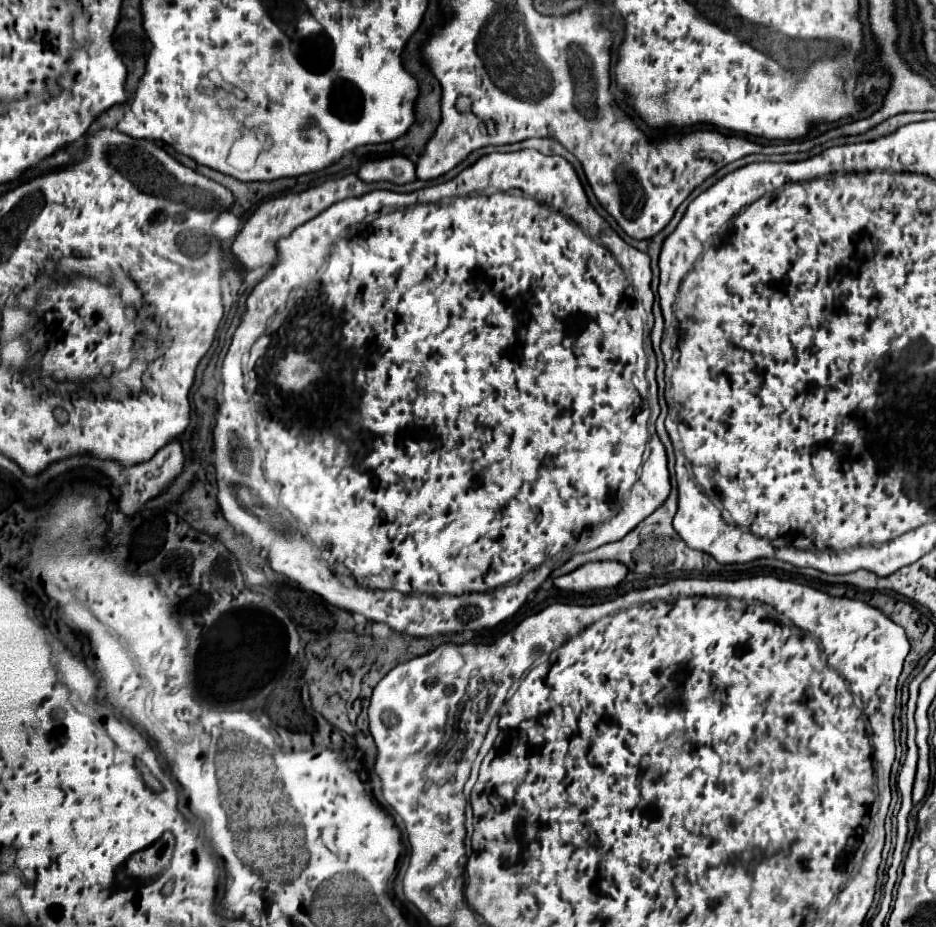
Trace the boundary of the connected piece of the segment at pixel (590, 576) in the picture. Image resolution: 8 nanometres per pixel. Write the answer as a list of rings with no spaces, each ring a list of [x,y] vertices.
[[[589,562],[577,570],[559,576],[553,584],[567,592],[589,592],[599,588],[613,588],[627,576],[627,568],[621,562]]]

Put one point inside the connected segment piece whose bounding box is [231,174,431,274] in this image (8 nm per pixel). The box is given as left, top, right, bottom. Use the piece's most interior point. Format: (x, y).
(254, 247)

